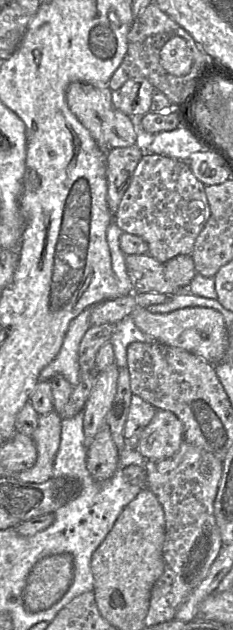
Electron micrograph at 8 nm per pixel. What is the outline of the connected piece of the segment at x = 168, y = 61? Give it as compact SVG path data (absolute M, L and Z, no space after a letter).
M179 37L170 38L160 50L160 64L166 72L174 76L189 73L193 64L193 54L187 42Z

